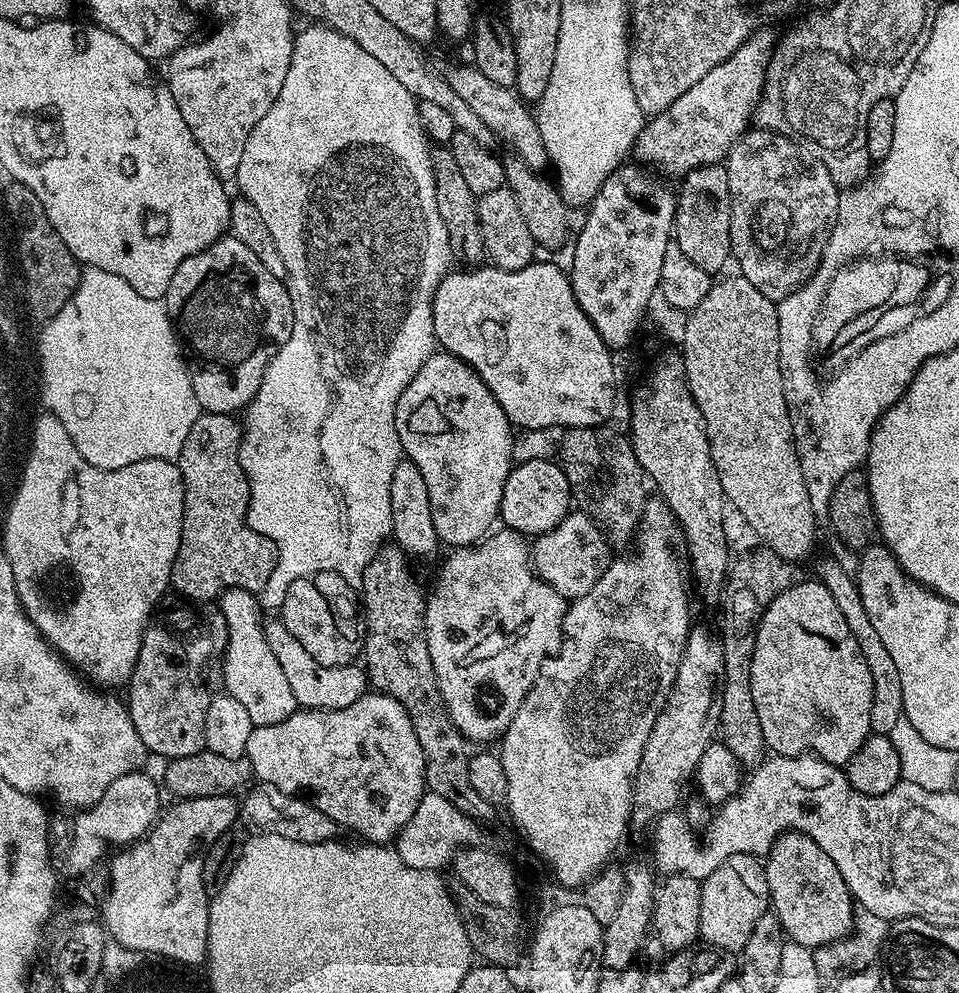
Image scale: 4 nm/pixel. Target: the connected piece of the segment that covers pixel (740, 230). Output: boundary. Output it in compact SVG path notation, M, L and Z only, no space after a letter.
M754 132L741 136L726 157L732 195L732 256L740 267L739 275L754 282L766 298L779 302L804 287L820 263L840 192L820 160L813 159L812 165L804 161L805 153L800 153L795 139Z

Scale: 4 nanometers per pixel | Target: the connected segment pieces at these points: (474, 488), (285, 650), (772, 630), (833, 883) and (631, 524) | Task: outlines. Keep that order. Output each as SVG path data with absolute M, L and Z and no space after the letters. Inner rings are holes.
M443 350L433 352L430 358L426 358L426 362L422 362L418 374L414 374L414 378L410 378L410 386L406 386L406 390L402 390L402 398L398 398L396 403L396 429L398 430L398 438L400 439L403 455L412 460L414 466L418 466L418 470L422 470L422 479L426 481L426 490L430 496L437 541L441 545L452 544L448 546L457 549L467 548L485 539L493 527L491 524L497 523L500 514L500 503L502 502L502 490L506 486L506 478L512 473L514 467L512 456L514 425L506 418L502 406L498 406L498 402L494 398L494 394L486 386L486 382L482 382L482 378L465 360L459 360L458 357L452 356Z
M278 618L269 619L265 623L264 633L266 642L270 644L270 651L274 654L274 658L278 658L278 666L282 666L282 674L286 674L286 682L290 682L290 690L301 709L338 711L342 707L350 706L356 699L363 696L369 687L368 673L359 663L353 662L346 666L322 666L322 662L314 662L314 658L310 658L310 654L306 654L302 642L298 642L298 638L291 636L286 630L286 626Z
M819 579L793 583L765 608L756 627L750 690L754 694L754 710L758 710L758 722L762 722L764 743L777 756L811 754L843 766L858 746L866 742L872 732L870 706L874 702L874 678L854 634L850 634L850 626L846 626L846 618L842 618L834 594Z
M790 831L777 836L768 851L764 873L768 879L771 907L789 941L815 950L835 944L851 933L854 927L852 894L838 866L834 866L830 854L826 854L818 842L801 832Z
M610 425L565 429L559 446L557 443L556 454L558 450L558 460L570 484L573 505L602 528L610 548L617 550L633 541L648 493L646 477L633 452L631 439Z

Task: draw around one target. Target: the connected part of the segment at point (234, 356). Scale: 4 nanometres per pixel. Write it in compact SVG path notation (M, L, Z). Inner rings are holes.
M225 234L210 246L206 246L198 254L186 258L182 262L182 266L178 266L178 270L174 270L174 274L170 278L168 292L164 295L162 303L168 309L168 315L172 317L172 323L179 339L186 345L187 351L188 348L192 351L192 360L190 356L192 385L194 386L194 394L198 398L201 409L204 412L222 412L225 414L236 414L236 411L239 413L242 409L245 409L260 385L264 367L268 365L272 355L284 345L288 337L292 318L292 299L288 293L287 283L281 277L270 274L270 270L266 270L266 266L262 266L262 262L258 262L258 258L255 257L254 253L243 242L238 242L236 236Z

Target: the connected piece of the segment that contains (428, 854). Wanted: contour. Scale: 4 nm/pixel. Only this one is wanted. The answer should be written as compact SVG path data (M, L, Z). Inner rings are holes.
M425 791L410 818L394 840L394 850L400 856L400 861L414 870L436 872L443 864L453 863L453 857L460 849L471 845L476 836L477 825L472 817L458 810L449 800L442 798L438 793Z

